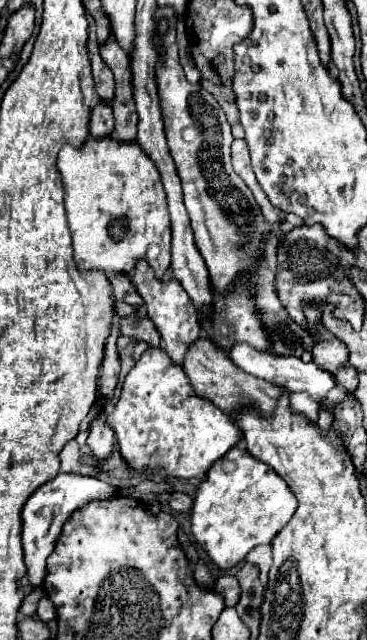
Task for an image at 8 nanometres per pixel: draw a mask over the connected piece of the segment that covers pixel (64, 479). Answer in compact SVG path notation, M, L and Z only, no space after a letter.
M58 474L56 478L42 484L24 504L22 508L22 548L24 548L24 562L28 568L28 580L34 586L44 584L46 576L46 558L52 554L56 538L64 526L64 522L70 518L74 510L80 506L102 500L108 496L114 496L116 488L94 478L94 476L82 476L82 474Z

